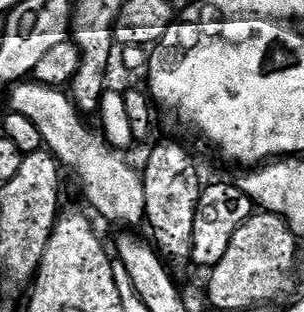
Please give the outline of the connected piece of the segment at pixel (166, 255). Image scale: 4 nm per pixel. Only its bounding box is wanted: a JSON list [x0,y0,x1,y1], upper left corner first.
[141,143,205,264]

